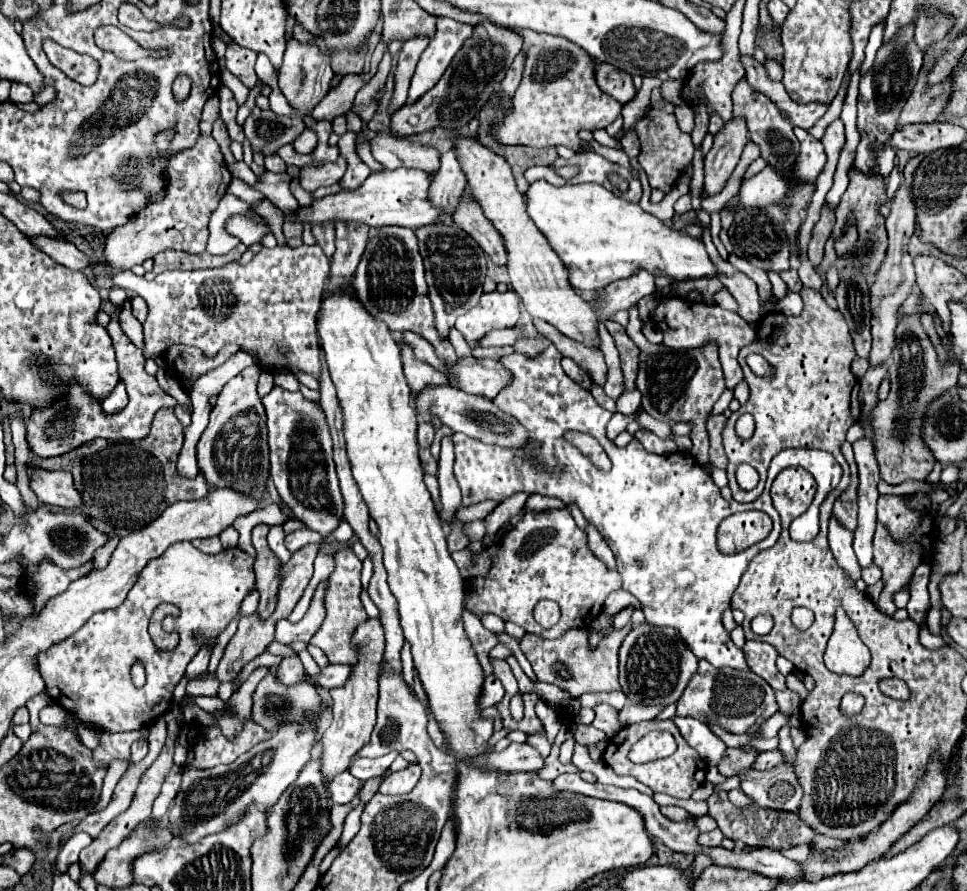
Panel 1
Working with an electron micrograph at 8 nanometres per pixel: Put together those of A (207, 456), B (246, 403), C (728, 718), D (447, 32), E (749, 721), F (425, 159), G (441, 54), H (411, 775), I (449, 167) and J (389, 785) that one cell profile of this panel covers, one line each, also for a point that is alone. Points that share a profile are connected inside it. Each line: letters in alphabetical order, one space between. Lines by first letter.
A B
C E
D G
F
H J
I

